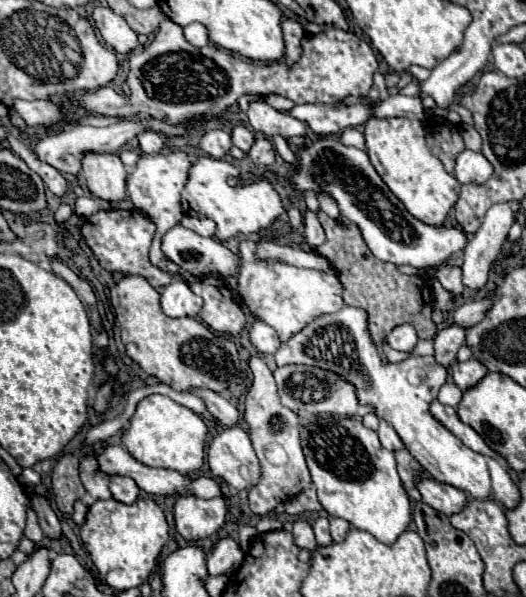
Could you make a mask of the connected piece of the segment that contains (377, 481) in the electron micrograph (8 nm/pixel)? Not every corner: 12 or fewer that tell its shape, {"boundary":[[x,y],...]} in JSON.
{"boundary":[[354,417],[300,441],[332,517],[392,545],[410,499],[394,453]]}

